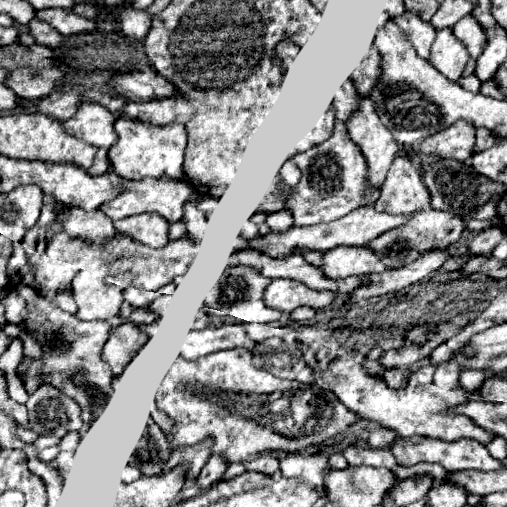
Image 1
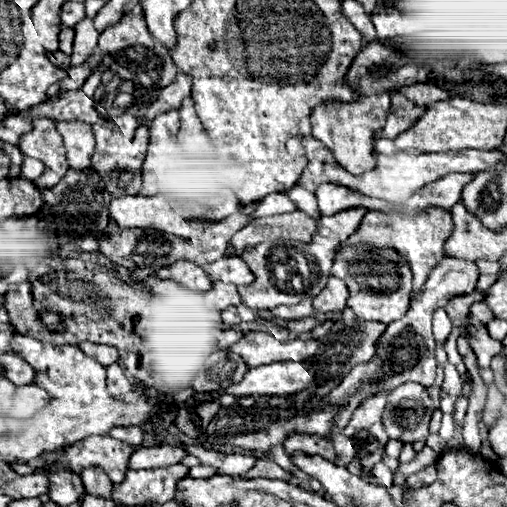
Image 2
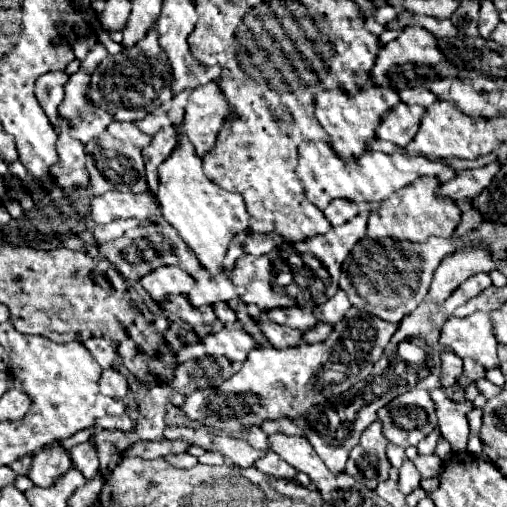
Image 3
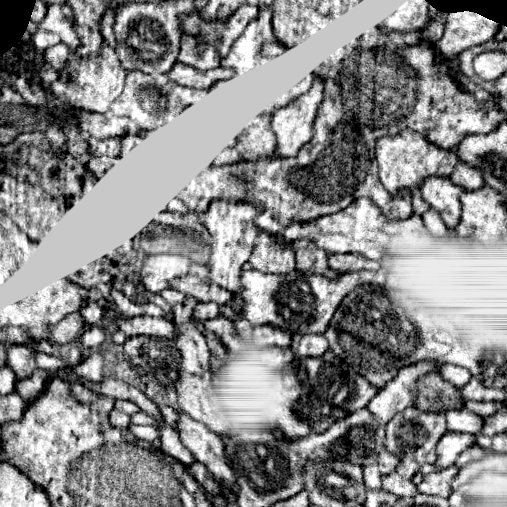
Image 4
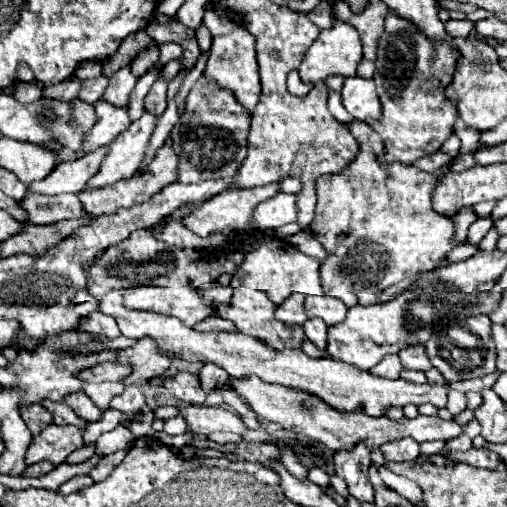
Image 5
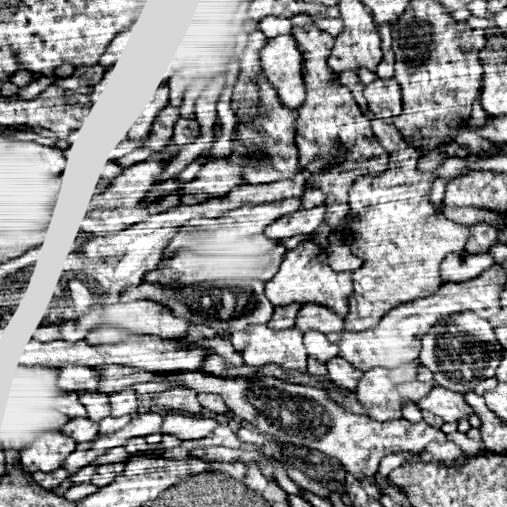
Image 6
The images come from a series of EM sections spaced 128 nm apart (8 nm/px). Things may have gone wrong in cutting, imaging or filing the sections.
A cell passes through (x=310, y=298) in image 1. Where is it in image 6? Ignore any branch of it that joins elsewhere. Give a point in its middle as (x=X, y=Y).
(x=145, y=317)

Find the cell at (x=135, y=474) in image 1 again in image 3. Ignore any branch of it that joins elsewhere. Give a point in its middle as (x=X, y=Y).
(x=388, y=489)

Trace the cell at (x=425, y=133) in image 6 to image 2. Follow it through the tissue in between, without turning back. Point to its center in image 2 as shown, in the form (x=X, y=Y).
(x=422, y=241)

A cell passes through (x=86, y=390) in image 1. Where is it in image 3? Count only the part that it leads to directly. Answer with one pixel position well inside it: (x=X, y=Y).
(x=368, y=464)

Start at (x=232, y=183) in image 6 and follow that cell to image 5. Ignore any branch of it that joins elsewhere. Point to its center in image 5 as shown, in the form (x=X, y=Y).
(x=103, y=201)

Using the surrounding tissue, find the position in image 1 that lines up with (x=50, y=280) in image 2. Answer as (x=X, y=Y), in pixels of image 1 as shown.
(x=491, y=284)

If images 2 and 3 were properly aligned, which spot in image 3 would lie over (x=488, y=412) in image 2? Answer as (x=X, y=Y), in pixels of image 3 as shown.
(x=495, y=421)

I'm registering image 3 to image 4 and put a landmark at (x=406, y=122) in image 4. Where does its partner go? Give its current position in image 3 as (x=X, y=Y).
(x=325, y=63)

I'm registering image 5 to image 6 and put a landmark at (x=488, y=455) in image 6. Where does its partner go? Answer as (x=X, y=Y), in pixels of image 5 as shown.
(x=485, y=446)

